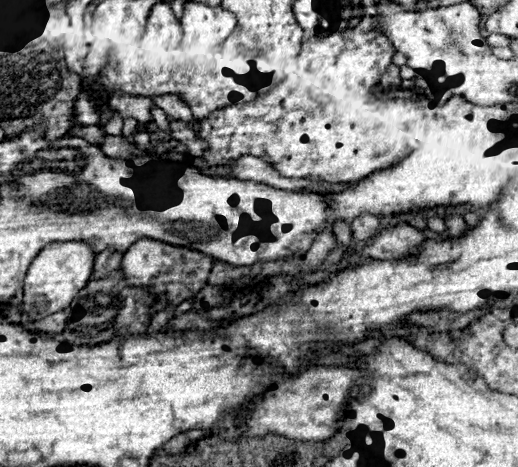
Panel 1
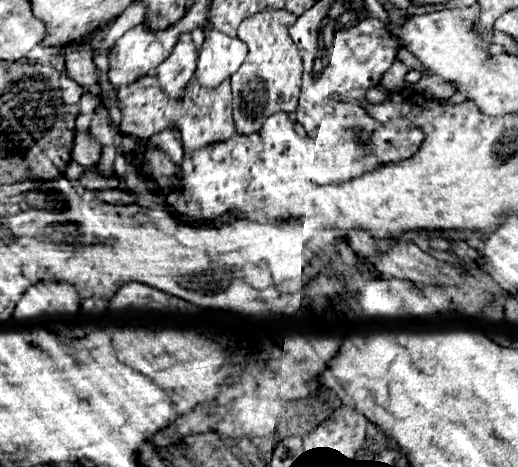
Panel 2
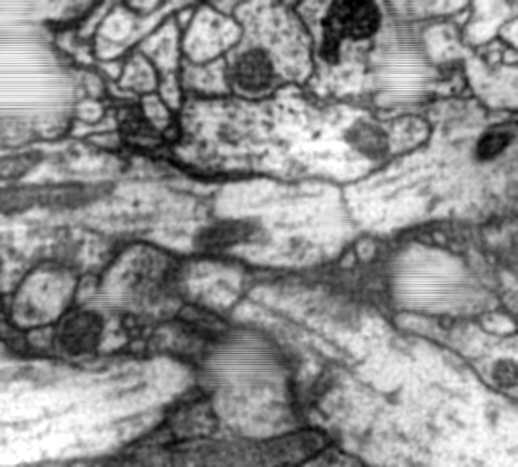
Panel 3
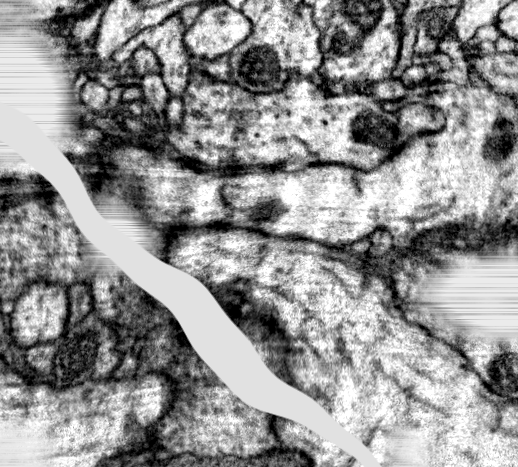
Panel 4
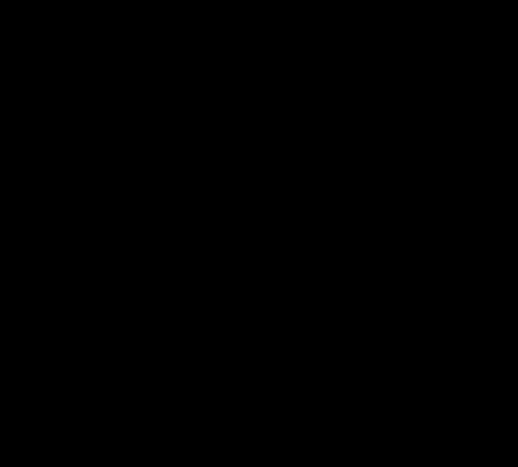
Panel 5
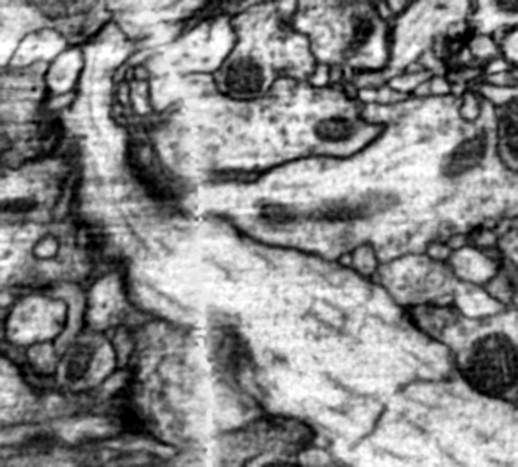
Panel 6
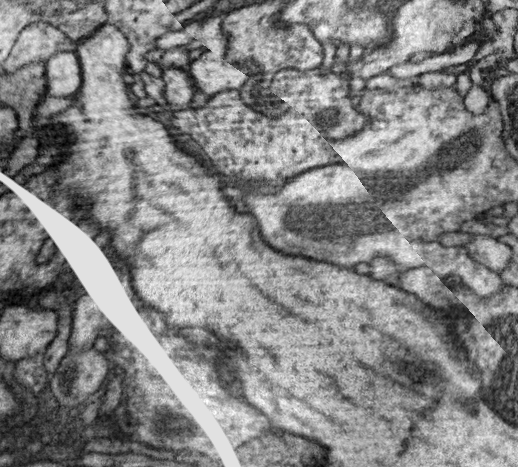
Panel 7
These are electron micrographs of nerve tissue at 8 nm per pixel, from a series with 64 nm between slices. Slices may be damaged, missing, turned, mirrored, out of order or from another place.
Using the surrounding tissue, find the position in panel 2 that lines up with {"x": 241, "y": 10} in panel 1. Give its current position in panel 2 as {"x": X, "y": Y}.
{"x": 250, "y": 36}

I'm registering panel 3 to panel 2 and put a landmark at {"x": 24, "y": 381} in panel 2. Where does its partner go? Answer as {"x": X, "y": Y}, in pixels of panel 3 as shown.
{"x": 18, "y": 393}

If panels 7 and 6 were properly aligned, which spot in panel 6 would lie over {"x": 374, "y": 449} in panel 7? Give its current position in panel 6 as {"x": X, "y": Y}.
{"x": 352, "y": 426}

